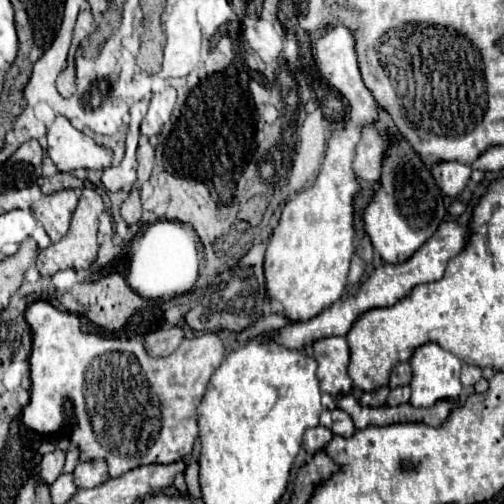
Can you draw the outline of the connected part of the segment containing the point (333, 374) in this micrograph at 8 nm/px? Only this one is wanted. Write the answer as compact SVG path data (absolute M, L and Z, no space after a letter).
M323 337L315 341L313 357L317 361L317 377L321 391L329 395L339 395L353 389L347 375L349 347L345 337Z

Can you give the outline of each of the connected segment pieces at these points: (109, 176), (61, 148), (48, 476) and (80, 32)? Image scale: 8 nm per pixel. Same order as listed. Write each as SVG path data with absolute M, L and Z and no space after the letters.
M137 103L131 107L131 125L129 125L129 133L127 133L127 149L125 149L125 157L119 165L115 167L107 167L103 171L103 185L107 187L107 191L119 191L123 187L131 187L137 181L137 161L135 161L135 151L137 151L137 141L139 141L139 123L145 115L145 105Z
M61 115L47 129L47 143L45 157L49 155L59 171L75 171L79 167L105 169L113 159L111 149L97 145Z
M55 449L53 453L45 453L41 459L41 481L51 485L59 477L63 465L65 465L65 453L61 449Z
M83 9L81 11L81 15L79 15L79 19L77 19L77 25L75 25L75 33L73 33L73 45L79 45L85 37L89 37L93 31L97 29L97 25L95 25L95 21L93 21L93 17L91 17L91 13L87 11L87 9Z

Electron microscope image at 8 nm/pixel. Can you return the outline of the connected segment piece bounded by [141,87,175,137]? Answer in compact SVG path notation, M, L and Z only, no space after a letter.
M165 89L161 93L155 93L153 99L151 99L151 105L149 105L149 111L141 123L141 133L145 137L155 137L163 123L169 119L171 111L173 111L173 105L175 105L175 89Z

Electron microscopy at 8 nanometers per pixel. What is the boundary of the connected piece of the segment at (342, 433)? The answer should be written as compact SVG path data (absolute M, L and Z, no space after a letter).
M323 409L319 421L321 421L323 427L331 429L333 435L339 435L339 437L351 437L351 435L355 433L355 425L353 425L351 417L349 417L345 411L341 411L341 409L333 409L333 411Z

